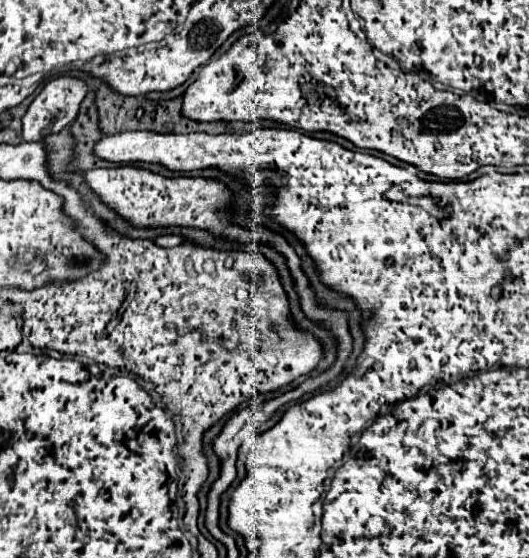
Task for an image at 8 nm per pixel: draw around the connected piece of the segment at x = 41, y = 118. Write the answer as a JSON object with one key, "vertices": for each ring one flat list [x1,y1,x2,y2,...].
{"vertices":[[61,76,61,78,55,78,51,80,43,90,41,94,31,102,27,114,23,116,23,140,31,140,31,142,37,142,37,140,43,140,45,136,49,134,55,134,55,132,61,132,65,126,69,126,75,116,77,116,77,108,81,104,81,100,85,98,87,94,87,84,79,78,71,78,71,76]]}

